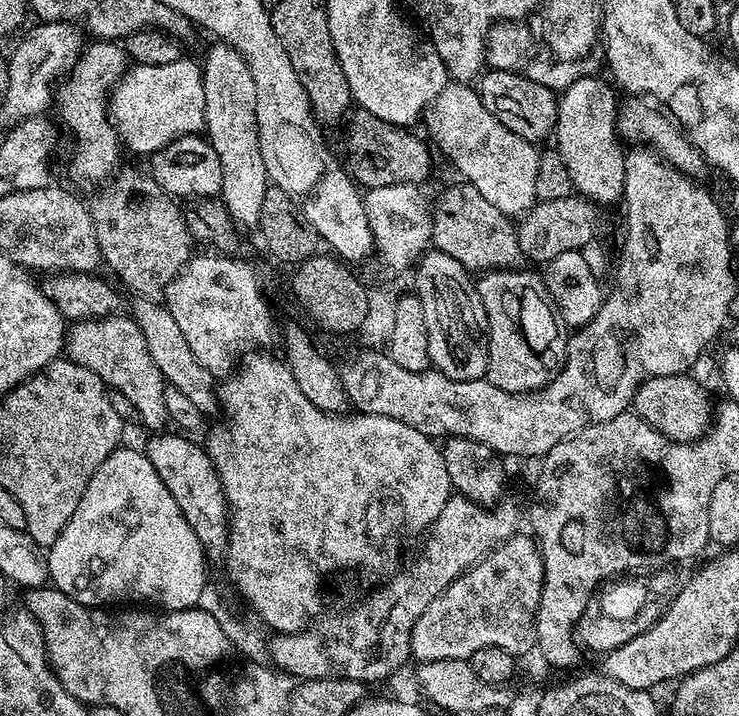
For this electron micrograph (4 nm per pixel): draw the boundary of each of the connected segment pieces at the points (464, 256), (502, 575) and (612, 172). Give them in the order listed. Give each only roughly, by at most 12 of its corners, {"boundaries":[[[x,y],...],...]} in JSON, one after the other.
{"boundaries":[[[467,182],[435,201],[431,243],[473,274],[520,270],[513,217]],[[515,534],[416,619],[413,661],[528,652],[544,567]],[[580,76],[558,100],[554,144],[572,187],[624,194],[617,89]]]}

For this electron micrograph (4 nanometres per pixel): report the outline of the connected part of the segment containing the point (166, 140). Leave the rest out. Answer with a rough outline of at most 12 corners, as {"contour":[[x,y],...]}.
{"contour":[[133,63],[108,97],[123,147],[204,132],[204,73]]}

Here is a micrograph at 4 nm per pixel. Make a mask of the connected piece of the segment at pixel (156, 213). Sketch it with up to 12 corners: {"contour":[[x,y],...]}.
{"contour":[[151,175],[88,204],[103,263],[163,297],[192,232]]}

